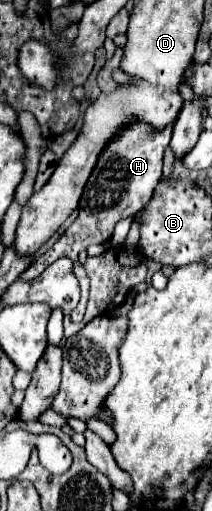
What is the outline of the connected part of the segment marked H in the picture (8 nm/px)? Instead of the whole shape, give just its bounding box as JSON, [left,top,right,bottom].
[19,123,173,281]

